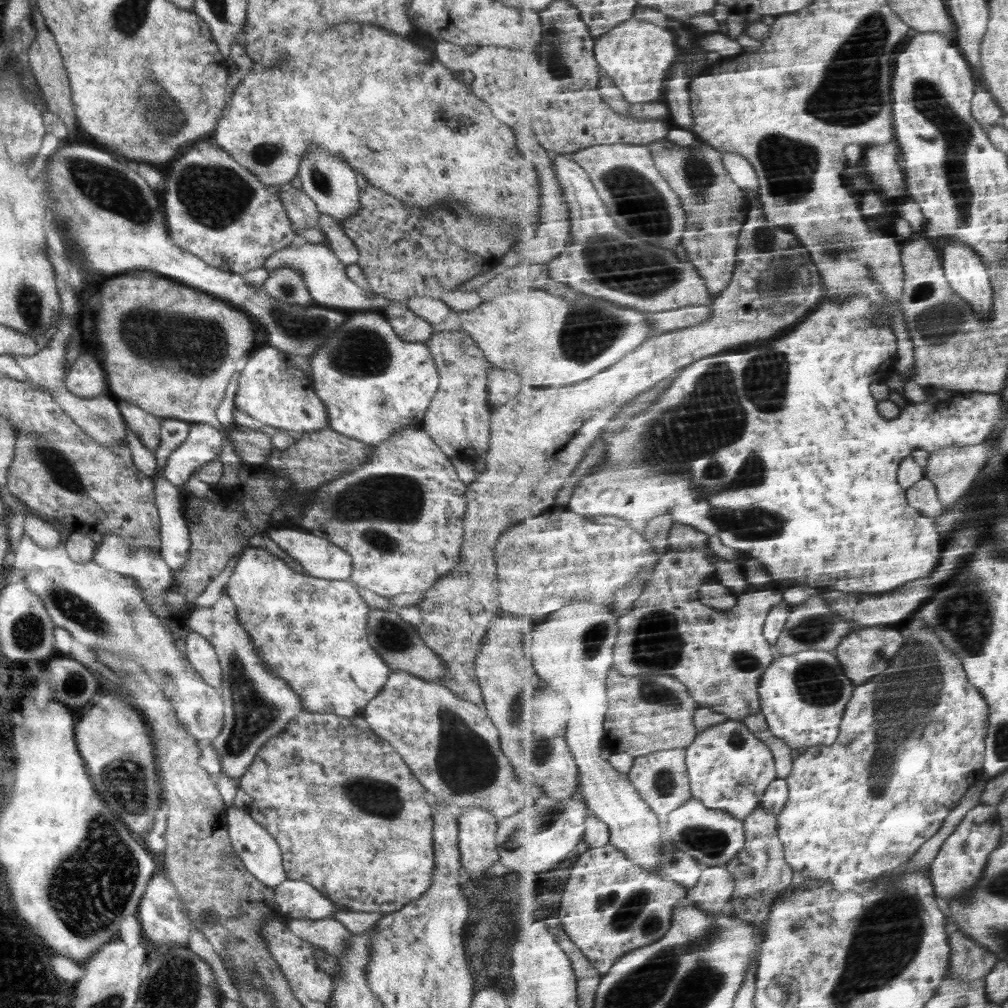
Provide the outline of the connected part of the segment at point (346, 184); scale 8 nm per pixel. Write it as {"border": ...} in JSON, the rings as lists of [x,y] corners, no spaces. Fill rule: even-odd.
{"border":[[[321,149],[311,150],[310,153],[305,153],[305,158],[301,161],[298,170],[298,176],[302,182],[301,190],[310,201],[316,204],[318,212],[324,216],[330,216],[338,224],[342,225],[344,220],[348,220],[348,216],[356,216],[356,212],[361,208],[359,177],[339,157]]]}

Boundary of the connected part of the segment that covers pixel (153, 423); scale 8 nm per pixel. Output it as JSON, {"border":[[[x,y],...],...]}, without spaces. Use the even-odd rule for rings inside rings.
{"border":[[[120,399],[115,400],[126,426],[138,436],[138,440],[144,444],[144,448],[155,453],[160,444],[160,419],[144,412],[136,405]]]}

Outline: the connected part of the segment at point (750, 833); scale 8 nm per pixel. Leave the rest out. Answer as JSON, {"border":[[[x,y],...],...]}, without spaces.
{"border":[[[762,806],[747,818],[747,843],[743,851],[727,867],[734,874],[735,887],[732,898],[735,913],[750,924],[765,926],[778,896],[796,883],[798,872],[788,863],[784,841],[780,838],[779,817]]]}

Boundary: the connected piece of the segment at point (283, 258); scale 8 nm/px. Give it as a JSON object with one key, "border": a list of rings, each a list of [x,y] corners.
{"border":[[[326,243],[300,246],[299,248],[286,247],[271,255],[263,265],[268,271],[280,266],[298,269],[304,275],[304,281],[306,281],[314,305],[337,310],[379,311],[391,303],[390,299],[376,294],[372,289],[364,289],[364,287],[353,283],[346,276],[345,265],[338,260],[337,254]]]}

